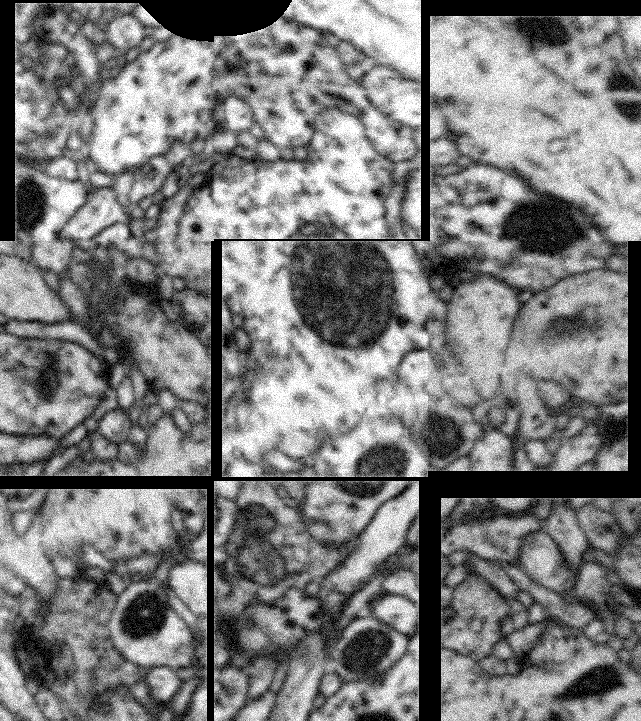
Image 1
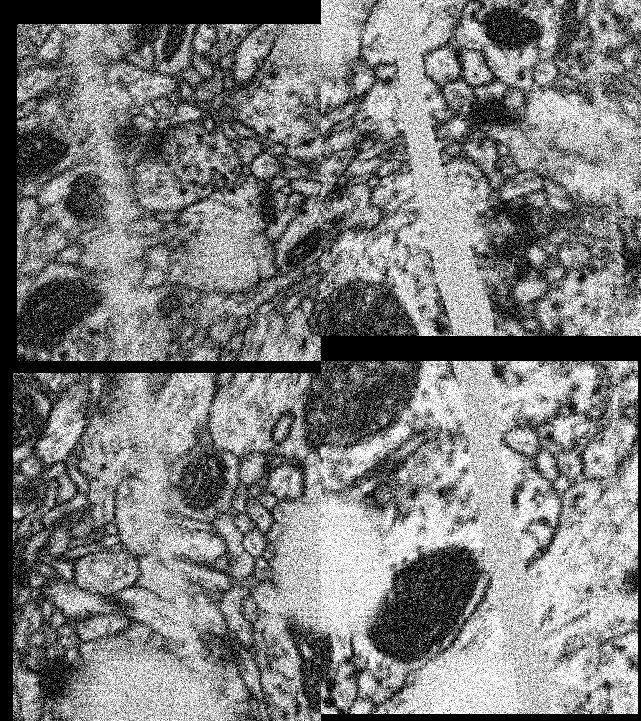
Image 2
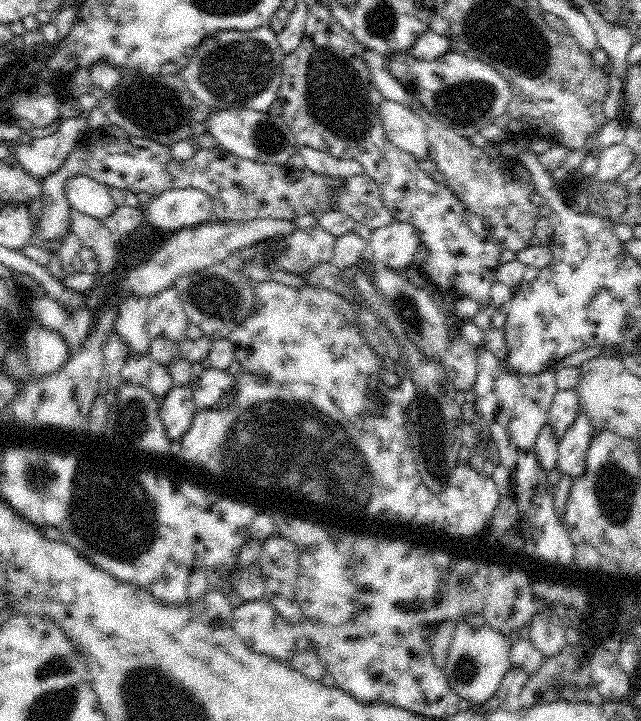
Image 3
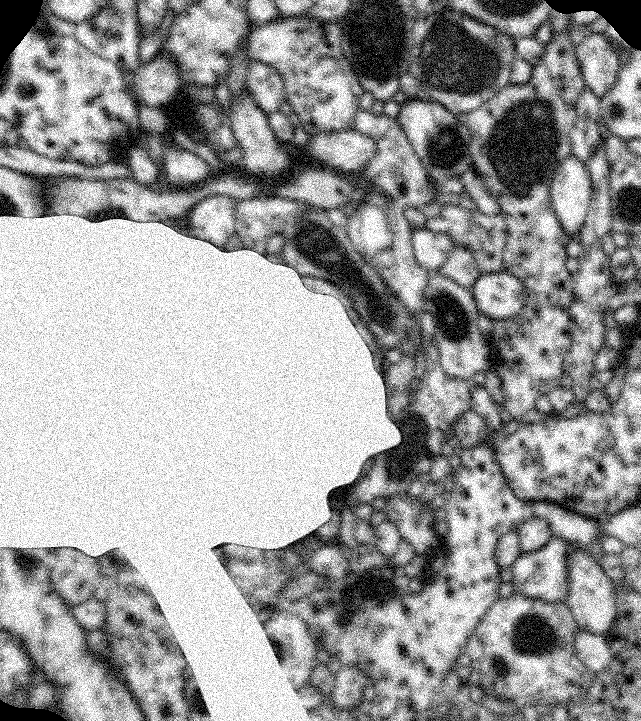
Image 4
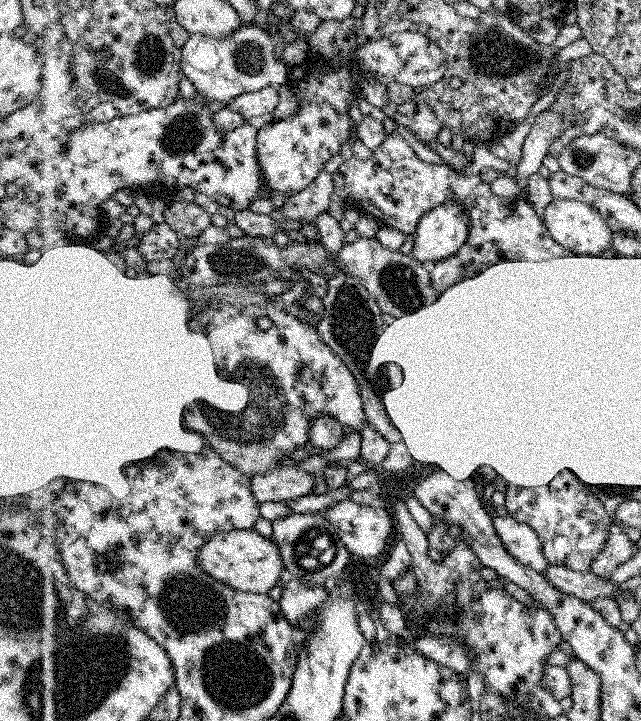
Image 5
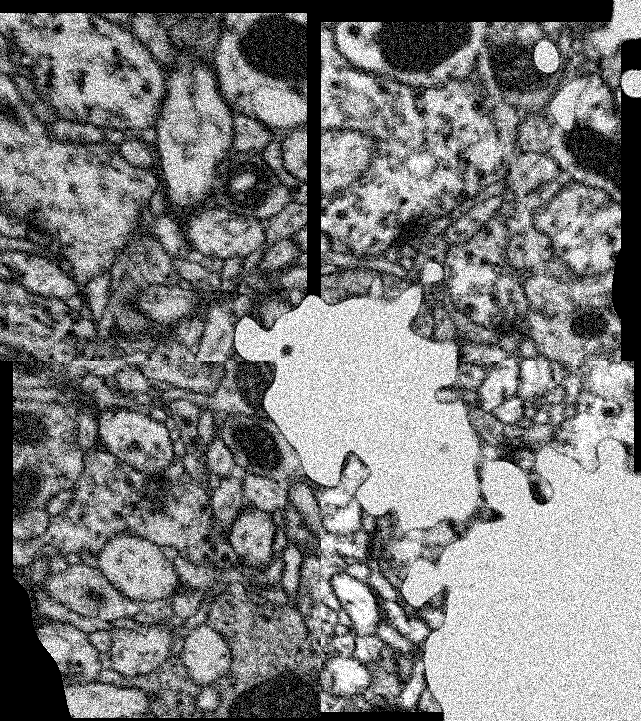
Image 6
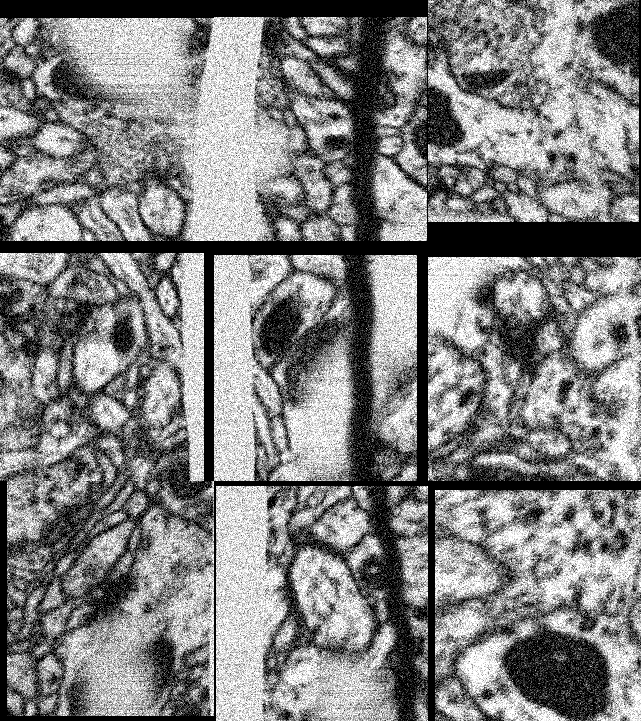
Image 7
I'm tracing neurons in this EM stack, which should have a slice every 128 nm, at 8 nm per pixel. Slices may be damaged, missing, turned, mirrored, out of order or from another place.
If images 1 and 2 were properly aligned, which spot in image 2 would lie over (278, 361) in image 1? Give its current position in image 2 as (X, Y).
(308, 332)

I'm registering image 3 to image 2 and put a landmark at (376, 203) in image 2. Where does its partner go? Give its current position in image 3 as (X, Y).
(446, 464)

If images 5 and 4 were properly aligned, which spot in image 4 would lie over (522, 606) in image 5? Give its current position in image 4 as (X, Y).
(212, 54)

